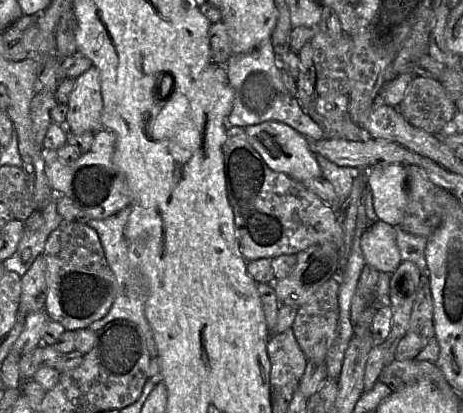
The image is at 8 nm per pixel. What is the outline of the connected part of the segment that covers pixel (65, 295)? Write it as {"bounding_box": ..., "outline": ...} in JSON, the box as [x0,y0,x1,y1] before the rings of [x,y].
{"bounding_box":[43,220,116,330],"outline":[[[64,220],[47,239],[43,256],[46,260],[45,313],[49,320],[60,323],[65,330],[85,329],[104,317],[116,297],[116,278],[106,259],[98,233],[86,224]]]}

